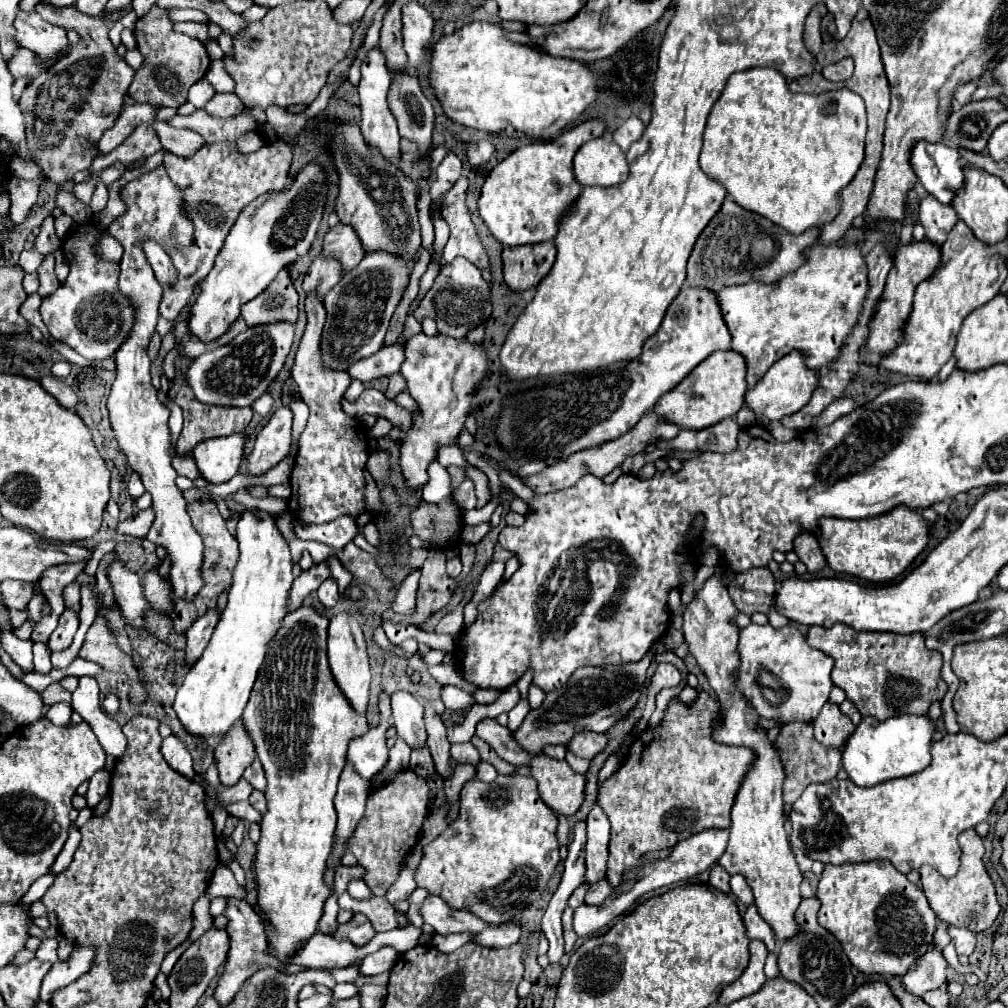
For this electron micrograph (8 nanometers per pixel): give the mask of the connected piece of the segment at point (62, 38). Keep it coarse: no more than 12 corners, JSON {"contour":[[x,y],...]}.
{"contour":[[19,10],[19,44],[41,62],[57,60],[69,46],[65,30]]}

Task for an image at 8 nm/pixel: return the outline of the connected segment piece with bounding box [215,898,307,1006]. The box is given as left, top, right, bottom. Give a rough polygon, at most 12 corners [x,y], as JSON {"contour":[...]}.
{"contour":[[227,900],[231,948],[215,990],[229,1004],[255,970],[273,966],[287,974],[285,966],[267,956],[263,926],[255,910]]}

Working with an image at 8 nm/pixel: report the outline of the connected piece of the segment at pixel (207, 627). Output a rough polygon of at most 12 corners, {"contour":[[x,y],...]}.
{"contour":[[219,608],[187,628],[185,654],[195,662],[203,654],[219,618]]}

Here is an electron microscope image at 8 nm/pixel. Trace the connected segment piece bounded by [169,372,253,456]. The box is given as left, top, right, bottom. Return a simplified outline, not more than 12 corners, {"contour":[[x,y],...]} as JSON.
{"contour":[[179,386],[169,398],[183,410],[175,454],[183,456],[209,438],[243,432],[251,408],[197,402]]}

